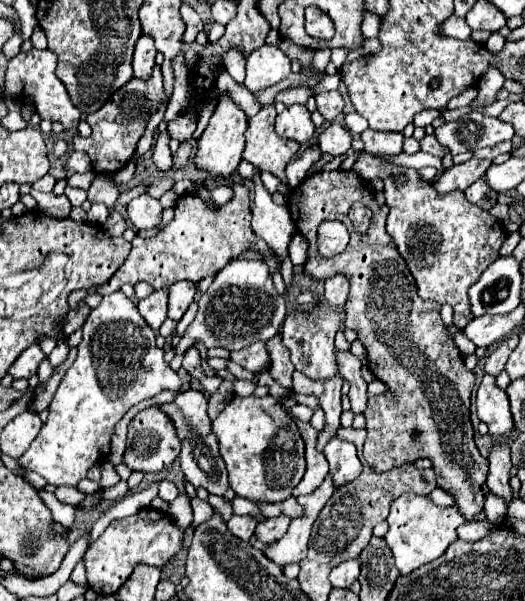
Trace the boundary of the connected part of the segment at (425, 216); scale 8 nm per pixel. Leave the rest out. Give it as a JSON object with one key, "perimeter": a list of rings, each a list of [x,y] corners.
{"perimeter":[[[363,152],[363,156],[353,164],[353,170],[365,180],[383,178],[383,194],[389,206],[387,232],[393,236],[399,254],[417,282],[417,294],[423,300],[453,306],[455,326],[465,328],[473,318],[467,292],[471,284],[479,280],[483,270],[499,258],[499,248],[507,238],[503,224],[487,210],[471,204],[463,192],[439,196],[431,188],[431,182],[419,178],[417,170],[385,164],[379,156]]]}

